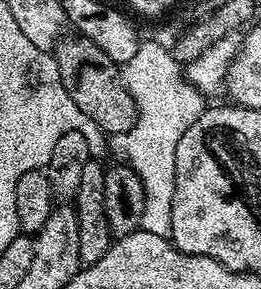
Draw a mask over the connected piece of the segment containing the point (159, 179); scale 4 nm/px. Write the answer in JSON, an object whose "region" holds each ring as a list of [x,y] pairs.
{"region":[[[144,38],[135,55],[125,61],[121,67],[122,81],[131,92],[133,102],[137,105],[136,122],[127,132],[114,134],[111,138],[111,149],[120,164],[132,167],[139,175],[144,187],[144,209],[141,228],[148,233],[169,237],[171,231],[171,203],[174,201],[175,150],[183,133],[191,129],[192,124],[207,108],[204,94],[188,81],[182,64],[174,59],[172,50],[155,39]]]}

